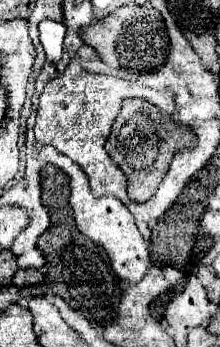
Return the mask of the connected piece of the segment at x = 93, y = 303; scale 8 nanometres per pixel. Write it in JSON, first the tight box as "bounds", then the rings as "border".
{"bounds":[20,172,120,324],"border":[[[42,172],[42,204],[46,204],[48,212],[50,212],[50,228],[38,238],[38,250],[42,250],[46,264],[42,268],[44,272],[44,282],[36,284],[36,286],[26,286],[20,290],[22,296],[62,296],[72,308],[80,310],[88,320],[94,320],[98,324],[106,324],[116,316],[116,306],[120,300],[120,280],[116,278],[114,270],[110,268],[110,260],[104,252],[102,246],[94,244],[90,238],[86,238],[84,234],[78,232],[74,218],[72,218],[72,210],[68,204],[68,182],[64,180],[66,176],[62,176],[60,172],[50,172],[50,180],[46,178],[46,172]]]}

